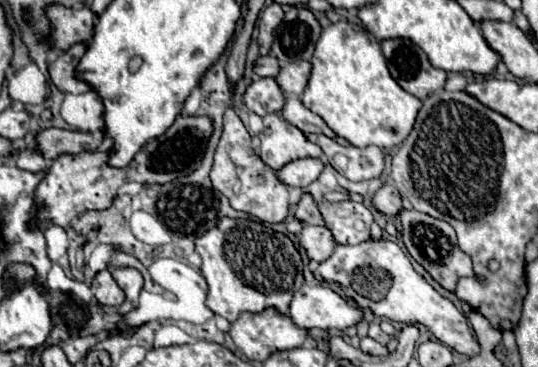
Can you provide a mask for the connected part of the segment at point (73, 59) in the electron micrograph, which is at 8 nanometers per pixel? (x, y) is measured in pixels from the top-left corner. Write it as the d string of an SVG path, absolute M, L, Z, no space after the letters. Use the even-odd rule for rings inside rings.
M81 42L81 44L75 44L71 46L65 54L61 54L51 66L49 66L49 74L51 74L51 80L53 84L61 90L61 92L71 92L71 94L81 94L81 92L87 92L91 90L91 86L83 80L79 80L75 76L75 68L81 60L81 56L85 54L87 50L87 42Z

